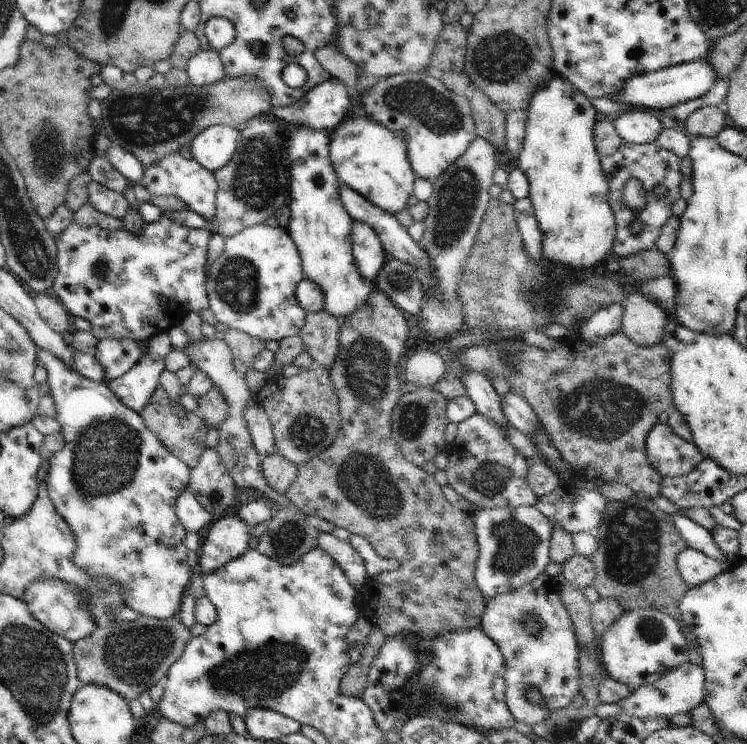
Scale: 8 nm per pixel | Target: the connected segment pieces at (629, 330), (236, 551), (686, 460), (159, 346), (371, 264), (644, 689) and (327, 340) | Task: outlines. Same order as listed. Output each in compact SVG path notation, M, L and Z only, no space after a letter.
M640 292L630 293L624 300L621 329L640 346L652 346L662 340L671 317L657 301L648 300Z
M228 512L214 520L200 548L199 567L202 574L211 573L242 556L249 547L250 537L248 526L237 516L237 512Z
M656 423L648 431L645 443L648 462L662 478L684 477L706 459L692 441L680 438L668 423Z
M166 333L144 339L141 346L147 349L138 362L128 372L107 384L122 404L137 413L142 412L158 388L159 376L165 369L166 351L174 348Z
M362 221L352 223L352 250L362 277L374 282L380 267L389 259L377 232Z
M688 662L678 668L669 669L654 684L638 687L619 705L624 712L643 720L646 720L648 716L663 716L671 719L677 714L692 712L702 702L705 702L705 684L704 669L697 664Z
M325 310L305 316L305 325L299 332L305 350L321 368L330 369L339 353L341 320Z

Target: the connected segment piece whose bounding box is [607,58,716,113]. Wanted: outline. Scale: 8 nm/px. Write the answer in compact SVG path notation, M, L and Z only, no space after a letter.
M700 59L682 63L673 67L658 69L639 75L632 75L630 80L615 95L607 96L620 104L632 108L644 108L655 113L675 107L679 104L704 96L716 83L715 72L707 60Z

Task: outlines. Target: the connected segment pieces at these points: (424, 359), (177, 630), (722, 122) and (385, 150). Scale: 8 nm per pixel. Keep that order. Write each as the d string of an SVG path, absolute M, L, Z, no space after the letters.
M420 351L405 364L403 380L417 387L433 387L447 372L447 359L433 351Z
M144 615L137 621L114 621L106 627L98 627L92 634L73 645L78 678L83 684L98 683L110 687L129 702L157 682L163 681L169 668L180 658L185 644L192 637L191 629L181 623L179 615L172 619L157 619Z
M721 104L717 107L707 106L694 111L685 120L681 130L689 136L690 140L696 137L716 138L720 131L730 124L725 106Z
M359 107L334 130L334 138L329 143L329 159L340 183L347 184L373 205L396 216L406 208L417 177L408 162L405 134L392 132L367 116Z

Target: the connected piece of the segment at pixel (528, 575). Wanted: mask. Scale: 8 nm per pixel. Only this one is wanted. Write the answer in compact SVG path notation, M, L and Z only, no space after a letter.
M535 506L486 508L473 512L475 535L479 546L475 581L486 602L493 596L512 592L532 582L551 561L549 548L553 528L546 516Z

